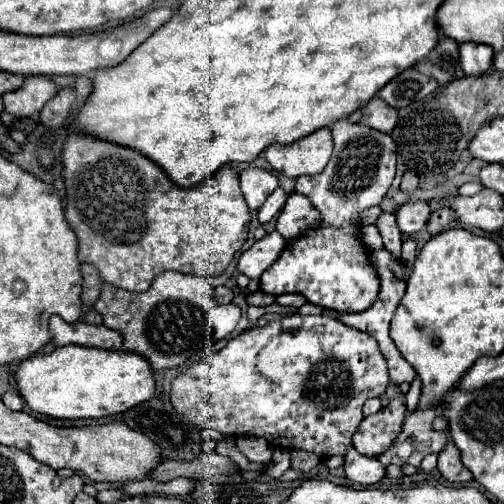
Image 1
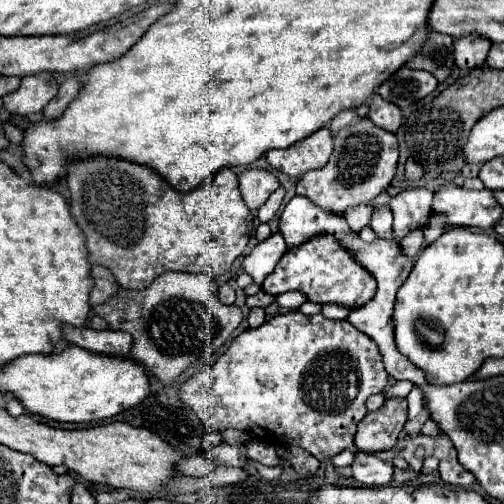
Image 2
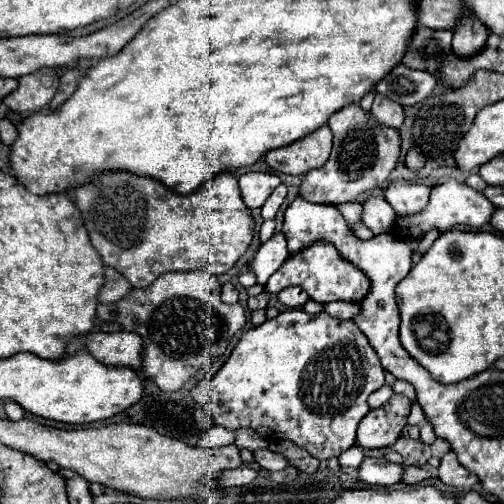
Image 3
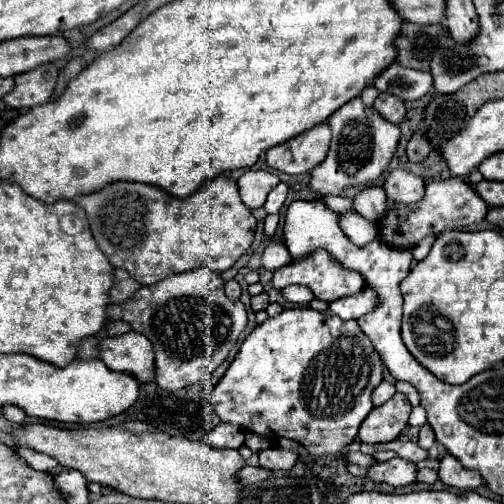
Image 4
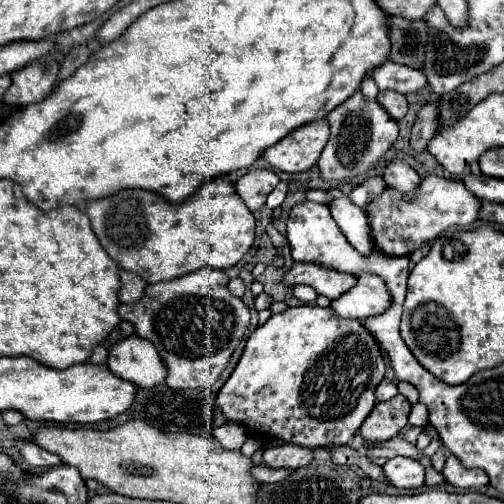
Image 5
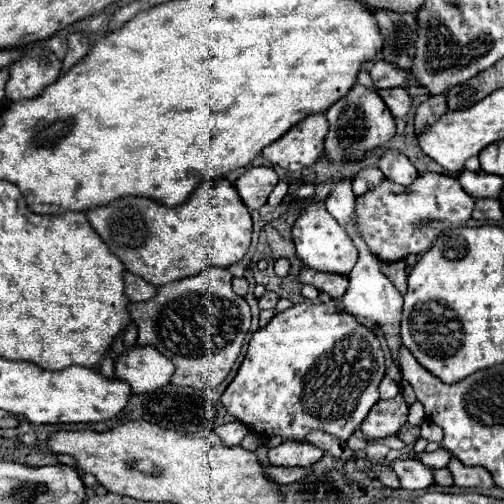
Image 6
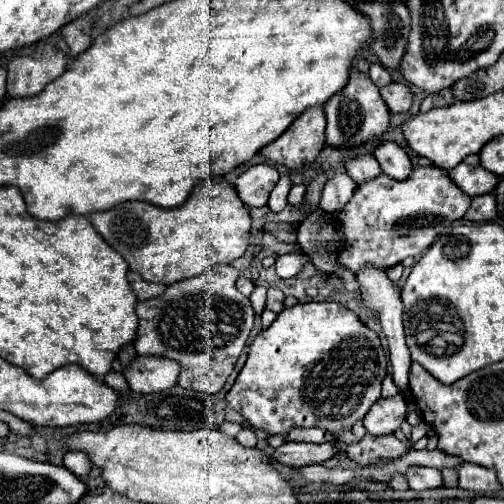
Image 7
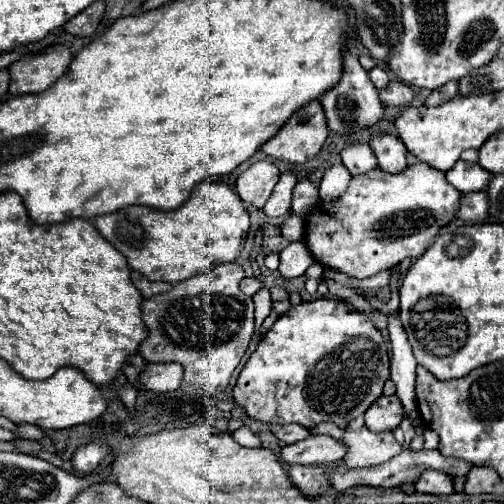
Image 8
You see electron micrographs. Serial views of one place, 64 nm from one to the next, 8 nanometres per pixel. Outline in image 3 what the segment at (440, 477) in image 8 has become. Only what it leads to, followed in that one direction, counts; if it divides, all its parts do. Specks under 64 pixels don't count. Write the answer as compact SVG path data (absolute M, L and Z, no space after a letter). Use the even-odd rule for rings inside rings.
M366 456L362 460L362 464L358 466L358 478L366 484L374 484L374 486L390 486L400 482L402 476L402 466L388 462L384 458L372 458Z

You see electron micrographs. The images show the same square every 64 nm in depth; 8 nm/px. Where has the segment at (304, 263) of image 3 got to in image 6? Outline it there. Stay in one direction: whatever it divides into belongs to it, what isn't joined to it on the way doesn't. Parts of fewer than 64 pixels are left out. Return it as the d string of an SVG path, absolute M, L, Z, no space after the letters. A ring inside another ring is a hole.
M302 268L298 274L298 280L302 284L316 286L320 292L330 294L332 298L340 298L348 290L348 276L342 274L328 274L328 272L318 272L314 268Z

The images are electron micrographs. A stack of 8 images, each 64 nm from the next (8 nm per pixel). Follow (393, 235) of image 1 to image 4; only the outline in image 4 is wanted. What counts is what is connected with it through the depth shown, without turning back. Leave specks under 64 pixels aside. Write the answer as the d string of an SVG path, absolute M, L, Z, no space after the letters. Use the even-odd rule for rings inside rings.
M372 186L364 192L360 192L356 198L354 198L354 208L356 212L360 212L366 220L374 222L376 226L380 224L382 216L386 214L388 210L388 204L386 204L386 196L384 196L384 188L382 186Z

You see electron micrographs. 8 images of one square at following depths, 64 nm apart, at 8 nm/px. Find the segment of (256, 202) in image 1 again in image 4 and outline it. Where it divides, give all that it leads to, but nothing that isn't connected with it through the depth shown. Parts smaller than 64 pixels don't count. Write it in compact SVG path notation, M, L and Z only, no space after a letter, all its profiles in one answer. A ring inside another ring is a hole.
M248 170L238 178L238 188L240 188L240 196L242 202L254 210L254 208L262 208L266 202L266 196L270 194L270 190L280 182L280 178L272 172L264 172L264 170Z

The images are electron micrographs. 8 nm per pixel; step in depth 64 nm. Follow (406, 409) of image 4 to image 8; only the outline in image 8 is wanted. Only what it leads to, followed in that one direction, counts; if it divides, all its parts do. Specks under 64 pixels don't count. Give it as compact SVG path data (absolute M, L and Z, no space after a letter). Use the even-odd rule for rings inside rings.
M396 394L380 396L380 400L376 400L372 408L368 408L364 418L366 418L366 428L370 432L386 432L386 430L394 430L402 422L404 408Z

